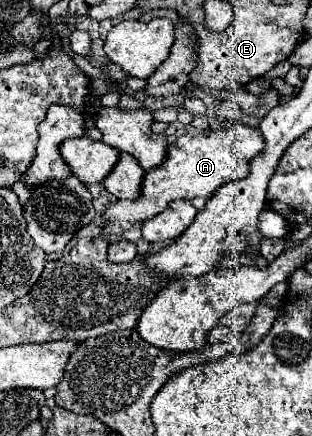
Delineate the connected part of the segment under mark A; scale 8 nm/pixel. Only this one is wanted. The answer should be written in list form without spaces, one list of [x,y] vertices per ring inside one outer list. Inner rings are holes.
[[[235,122],[233,126],[217,132],[209,132],[203,136],[181,136],[173,144],[169,144],[167,160],[157,166],[155,170],[149,170],[143,180],[141,196],[137,200],[117,200],[109,204],[105,218],[105,232],[107,234],[121,234],[129,230],[135,222],[143,222],[147,218],[153,218],[155,214],[163,212],[169,202],[173,200],[193,200],[195,196],[211,198],[219,186],[241,180],[249,176],[249,162],[261,154],[265,148],[263,136],[257,126],[249,126],[245,122]]]

